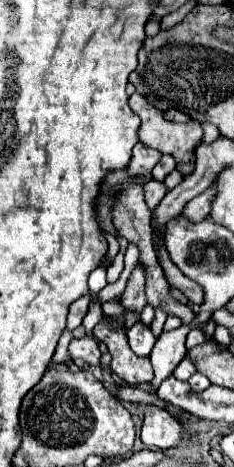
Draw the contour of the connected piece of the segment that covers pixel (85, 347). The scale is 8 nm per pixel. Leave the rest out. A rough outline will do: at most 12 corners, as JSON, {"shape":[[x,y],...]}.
{"shape":[[93,336],[73,338],[71,358],[81,358],[89,366],[99,366],[101,352]]}

